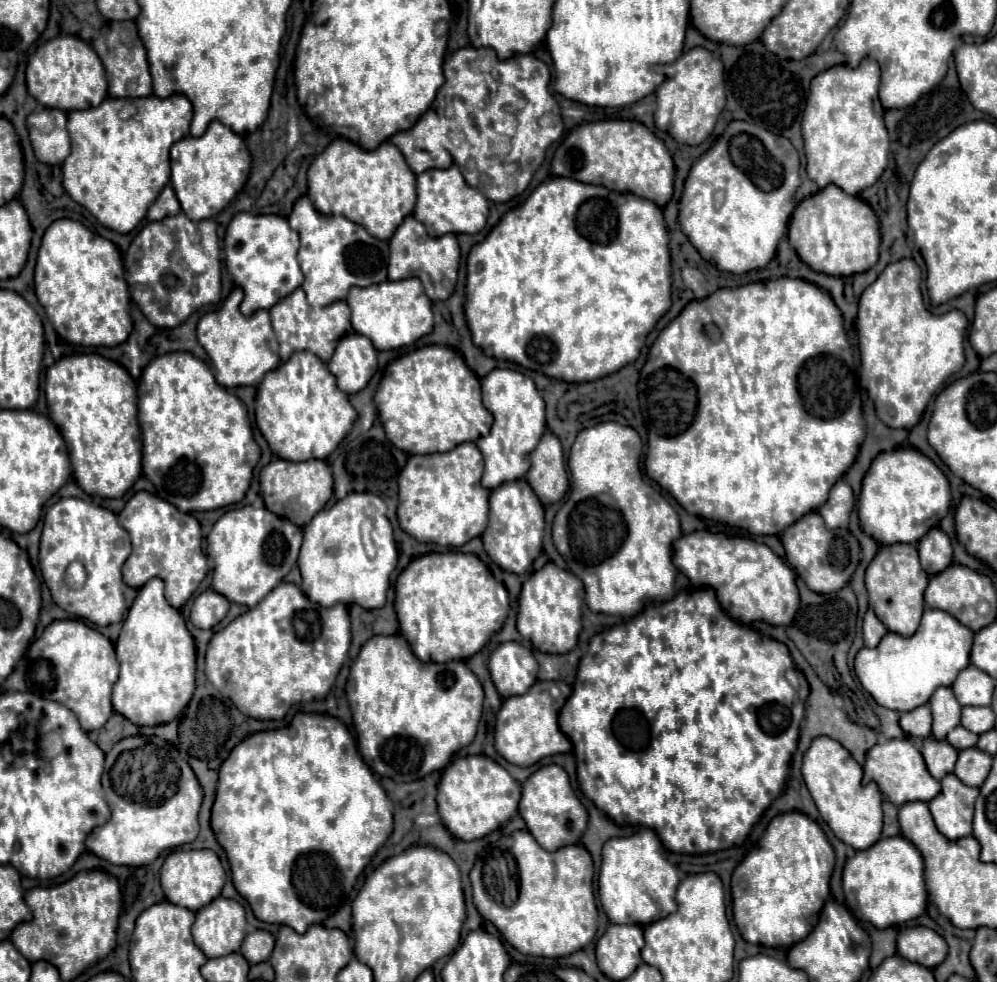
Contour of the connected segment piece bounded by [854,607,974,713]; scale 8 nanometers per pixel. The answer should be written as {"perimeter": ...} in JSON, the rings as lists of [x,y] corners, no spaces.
{"perimeter":[[[924,609],[920,627],[914,635],[904,637],[888,631],[878,647],[862,647],[854,659],[854,671],[862,687],[872,699],[892,711],[912,711],[928,703],[928,697],[940,685],[952,685],[956,675],[970,665],[974,633],[964,629],[950,613],[940,609]]]}

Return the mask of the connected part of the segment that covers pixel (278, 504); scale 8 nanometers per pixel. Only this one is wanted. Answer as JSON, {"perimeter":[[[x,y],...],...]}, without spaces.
{"perimeter":[[[276,457],[260,473],[260,491],[266,503],[266,509],[302,527],[332,497],[332,473],[326,461],[320,461],[320,459],[308,459],[308,461],[294,463],[294,461]]]}

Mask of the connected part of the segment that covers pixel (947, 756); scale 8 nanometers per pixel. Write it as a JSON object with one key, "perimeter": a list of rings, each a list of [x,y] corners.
{"perimeter":[[[926,737],[920,753],[934,779],[940,781],[944,775],[954,771],[958,751],[952,749],[952,745],[948,745],[948,741],[938,741],[934,737]]]}

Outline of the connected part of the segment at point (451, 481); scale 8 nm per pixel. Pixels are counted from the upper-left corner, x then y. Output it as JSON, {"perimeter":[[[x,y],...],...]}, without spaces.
{"perimeter":[[[460,443],[446,453],[412,455],[404,465],[398,485],[400,527],[418,541],[460,547],[480,537],[488,521],[488,489],[480,485],[484,471],[482,453],[474,443]]]}

